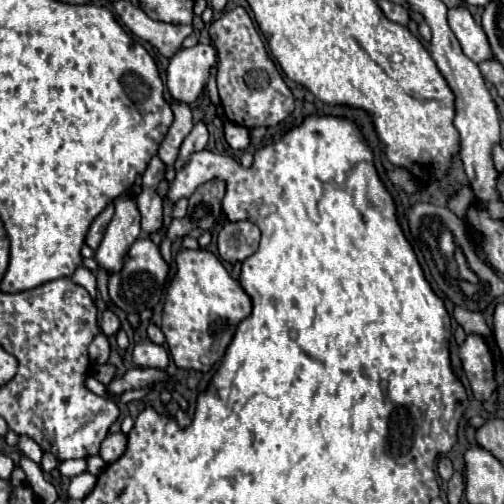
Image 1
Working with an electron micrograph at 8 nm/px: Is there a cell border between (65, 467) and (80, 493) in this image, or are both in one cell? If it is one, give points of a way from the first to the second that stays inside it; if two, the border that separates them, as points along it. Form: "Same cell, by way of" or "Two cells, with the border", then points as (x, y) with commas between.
Two cells, with the border (71, 479), (73, 477), (76, 477), (77, 475), (81, 475), (82, 473), (84, 473), (84, 471), (87, 471)

